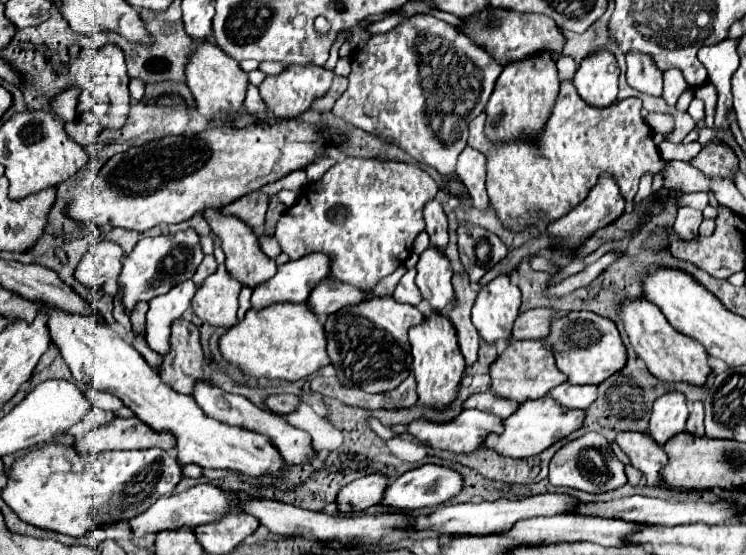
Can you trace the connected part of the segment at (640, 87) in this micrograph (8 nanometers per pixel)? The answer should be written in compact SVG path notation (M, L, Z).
M628 54L626 58L628 70L626 70L626 82L636 88L638 92L650 94L660 98L662 96L662 72L656 68L650 56L644 54Z

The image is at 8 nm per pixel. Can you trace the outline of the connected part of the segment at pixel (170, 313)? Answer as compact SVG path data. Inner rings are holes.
M192 280L176 284L168 294L158 296L150 302L150 310L146 312L146 344L160 356L170 352L170 326L178 320L188 308L190 300L196 294L196 286Z

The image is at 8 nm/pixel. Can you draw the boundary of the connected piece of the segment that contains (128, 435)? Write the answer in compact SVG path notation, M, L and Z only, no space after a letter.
M136 416L116 418L106 426L94 428L80 442L76 442L76 450L80 454L102 450L142 450L154 446L172 450L176 446L176 438L170 432L154 432Z

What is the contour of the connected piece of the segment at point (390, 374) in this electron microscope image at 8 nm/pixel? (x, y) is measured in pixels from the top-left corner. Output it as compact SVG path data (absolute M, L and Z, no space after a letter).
M372 298L356 306L346 306L328 316L324 328L328 336L328 356L336 368L338 380L348 388L360 388L370 394L390 392L412 370L408 328L424 320L422 312L394 298Z

